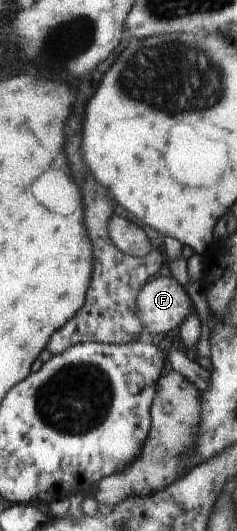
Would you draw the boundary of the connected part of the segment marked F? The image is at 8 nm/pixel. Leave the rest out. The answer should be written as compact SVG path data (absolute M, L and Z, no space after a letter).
M173 277L149 281L139 291L135 303L144 333L153 337L180 328L187 313L196 311L189 293Z

